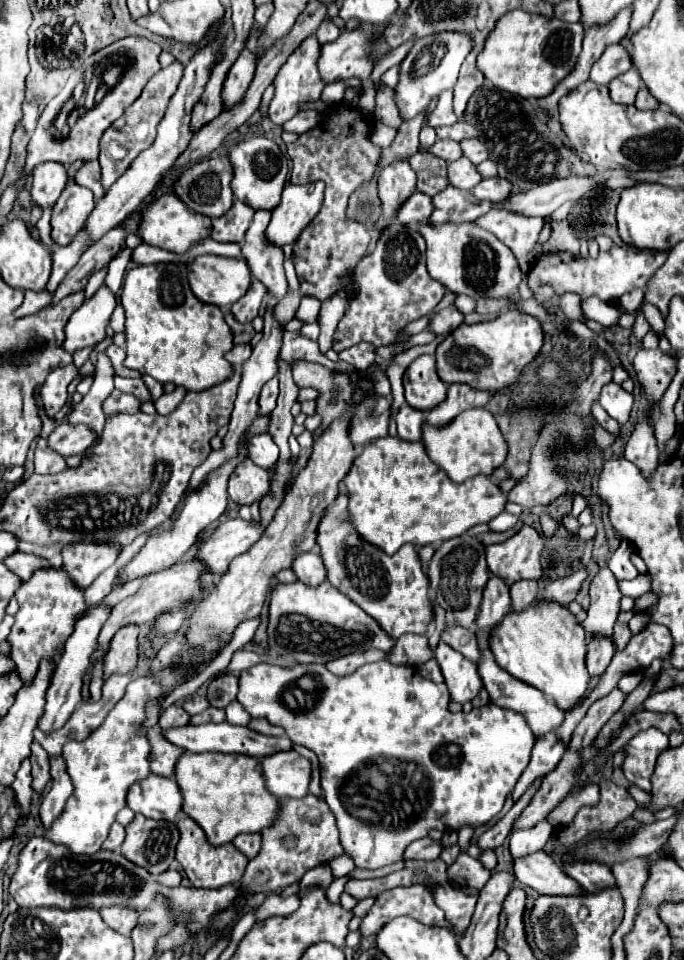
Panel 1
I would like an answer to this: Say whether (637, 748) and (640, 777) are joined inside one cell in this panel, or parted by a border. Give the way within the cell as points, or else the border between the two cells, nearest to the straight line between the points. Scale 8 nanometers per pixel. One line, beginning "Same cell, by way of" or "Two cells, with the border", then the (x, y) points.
Same cell, by way of (641, 763)

